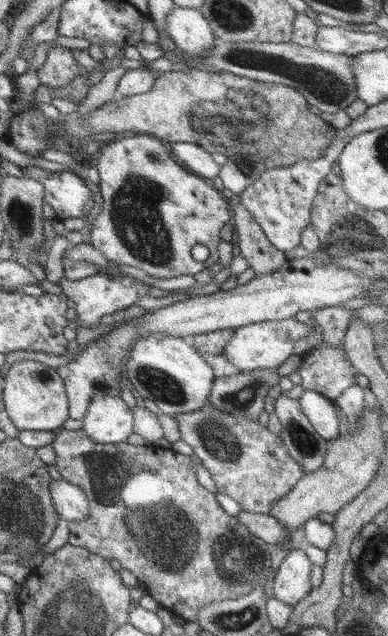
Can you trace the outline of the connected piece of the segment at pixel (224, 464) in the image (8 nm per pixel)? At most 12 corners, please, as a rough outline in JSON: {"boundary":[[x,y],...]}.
{"boundary":[[207,402],[175,415],[218,492],[269,514],[305,475],[283,440]]}

